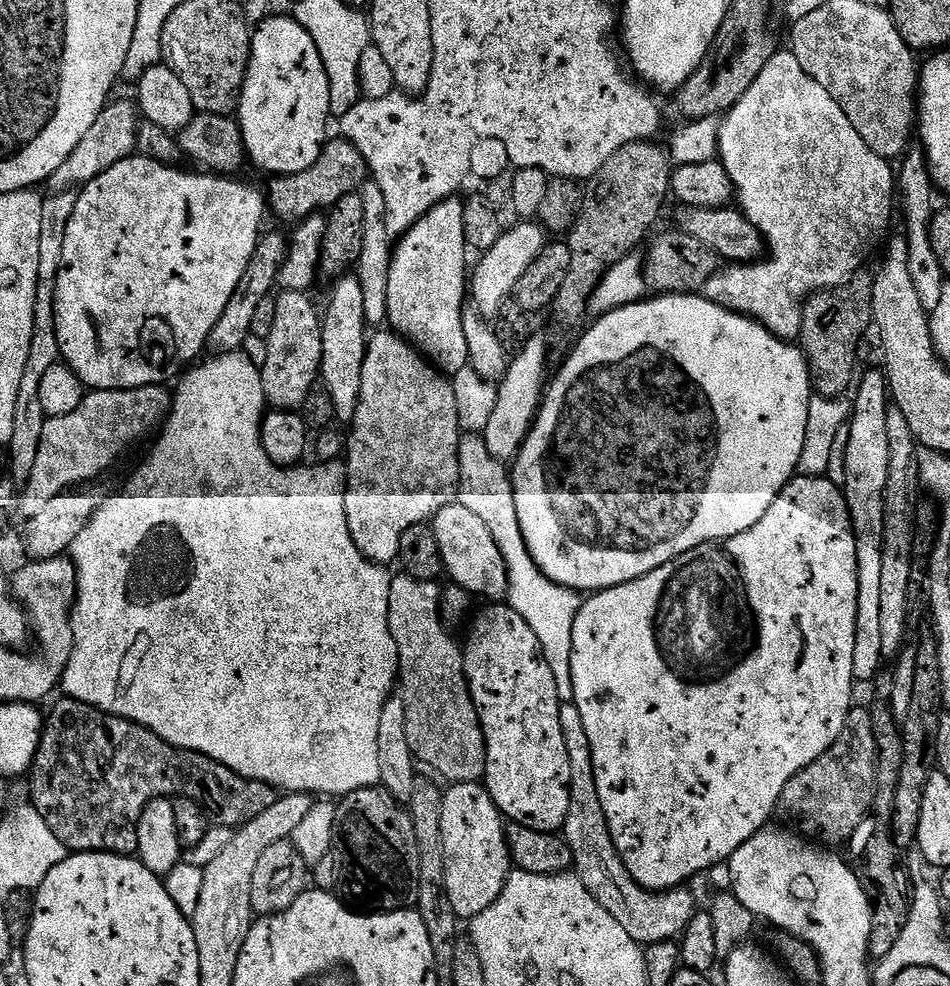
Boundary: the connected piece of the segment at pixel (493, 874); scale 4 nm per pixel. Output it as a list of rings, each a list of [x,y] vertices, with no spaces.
[[[483,783],[452,784],[449,789],[444,792],[444,797],[442,798],[442,850],[446,850],[446,894],[450,894],[450,906],[454,906],[454,914],[456,917],[461,921],[471,922],[475,916],[482,914],[482,910],[486,910],[486,906],[490,906],[496,901],[498,894],[502,894],[504,883],[508,881],[508,876],[514,871],[514,865],[512,863],[512,855],[508,849],[508,830],[506,821],[504,817],[501,816],[496,803],[490,798],[490,794]]]

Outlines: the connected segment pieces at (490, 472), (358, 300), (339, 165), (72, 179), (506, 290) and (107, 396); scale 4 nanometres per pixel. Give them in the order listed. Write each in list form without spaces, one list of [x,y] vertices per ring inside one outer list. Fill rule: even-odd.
[[[468,434],[460,441],[460,486],[458,502],[478,514],[482,522],[490,530],[508,571],[508,607],[514,609],[522,618],[526,618],[526,626],[534,630],[538,642],[542,642],[542,650],[546,654],[546,662],[550,662],[550,670],[554,673],[554,682],[558,682],[558,698],[562,702],[571,701],[574,682],[570,674],[570,654],[574,638],[574,618],[582,603],[581,593],[574,588],[567,588],[554,583],[534,562],[530,550],[526,546],[526,538],[522,538],[522,530],[518,526],[518,509],[514,506],[514,490],[512,478],[505,461],[494,458],[486,448],[483,435]]]
[[[345,274],[331,286],[332,297],[328,300],[328,309],[323,309],[322,323],[322,362],[320,363],[320,380],[323,391],[333,400],[336,411],[335,419],[351,425],[356,407],[358,394],[362,386],[362,366],[366,351],[366,325],[362,310],[362,282],[354,274]]]
[[[343,138],[329,139],[320,156],[314,162],[314,166],[310,166],[305,172],[295,172],[293,176],[277,176],[269,179],[268,188],[266,187],[266,204],[272,212],[280,220],[285,220],[288,226],[295,225],[301,220],[305,220],[307,216],[315,216],[323,213],[325,210],[331,210],[346,195],[359,193],[369,179],[370,173],[368,163],[362,158],[362,154],[358,154],[358,150],[354,145]]]
[[[115,100],[102,110],[102,114],[98,114],[94,126],[90,126],[90,130],[82,137],[82,142],[74,146],[74,154],[70,154],[70,158],[66,158],[66,162],[62,162],[62,166],[58,166],[58,170],[54,170],[54,174],[47,180],[47,187],[52,187],[53,193],[63,192],[73,186],[86,185],[98,178],[98,174],[110,170],[110,166],[120,160],[127,160],[136,152],[137,105],[133,101],[131,104],[128,100]]]
[[[516,222],[509,232],[508,229],[501,231],[498,242],[494,242],[490,250],[483,252],[477,259],[480,261],[477,264],[475,261],[470,272],[470,300],[471,303],[472,300],[476,303],[473,304],[474,310],[479,316],[489,322],[495,321],[498,310],[502,310],[502,306],[513,299],[518,278],[522,278],[522,274],[530,270],[534,258],[542,254],[545,243],[545,229],[536,222]]]
[[[159,384],[141,388],[102,388],[92,390],[71,414],[54,416],[44,421],[42,440],[38,442],[38,458],[30,470],[30,478],[23,485],[18,508],[31,518],[63,492],[88,486],[116,464],[116,459],[131,444],[136,444],[152,427],[163,425],[172,407],[167,387]]]

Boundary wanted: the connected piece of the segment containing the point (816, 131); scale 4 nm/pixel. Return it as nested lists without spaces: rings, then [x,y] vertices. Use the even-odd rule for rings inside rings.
[[[791,50],[777,51],[776,56],[770,58],[770,62],[766,62],[762,74],[758,74],[758,78],[754,78],[754,86],[750,86],[750,90],[746,90],[746,94],[742,94],[738,103],[723,117],[720,124],[718,159],[723,164],[726,174],[730,174],[732,187],[738,193],[739,211],[743,212],[746,218],[750,218],[750,222],[754,222],[754,226],[758,226],[767,252],[766,258],[757,259],[755,262],[721,267],[720,271],[712,275],[710,282],[706,282],[702,295],[726,310],[737,312],[739,316],[751,316],[753,320],[757,320],[759,324],[769,328],[780,340],[799,341],[802,330],[802,314],[804,313],[802,305],[808,297],[813,296],[816,292],[838,288],[847,282],[865,267],[864,259],[867,258],[868,251],[875,246],[876,240],[882,239],[881,241],[883,241],[889,235],[888,227],[892,224],[892,194],[894,198],[894,193],[897,191],[894,168],[888,165],[891,163],[885,157],[874,154],[874,150],[870,150],[870,146],[866,146],[866,142],[862,142],[862,134],[858,134],[858,130],[854,130],[854,126],[850,122],[850,118],[846,118],[842,106],[838,106],[838,102],[834,102],[834,98],[830,98],[828,91],[814,78],[810,78],[810,74],[806,74],[806,70],[802,70],[802,62],[798,62],[798,58]]]

